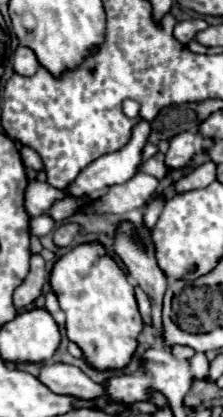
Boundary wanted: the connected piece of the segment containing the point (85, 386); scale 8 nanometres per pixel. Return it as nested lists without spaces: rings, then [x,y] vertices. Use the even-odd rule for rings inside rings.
[[[66,363],[42,365],[38,379],[48,385],[52,393],[60,393],[66,397],[84,397],[84,401],[100,401],[100,397],[104,395],[102,385],[94,383],[78,367]]]

